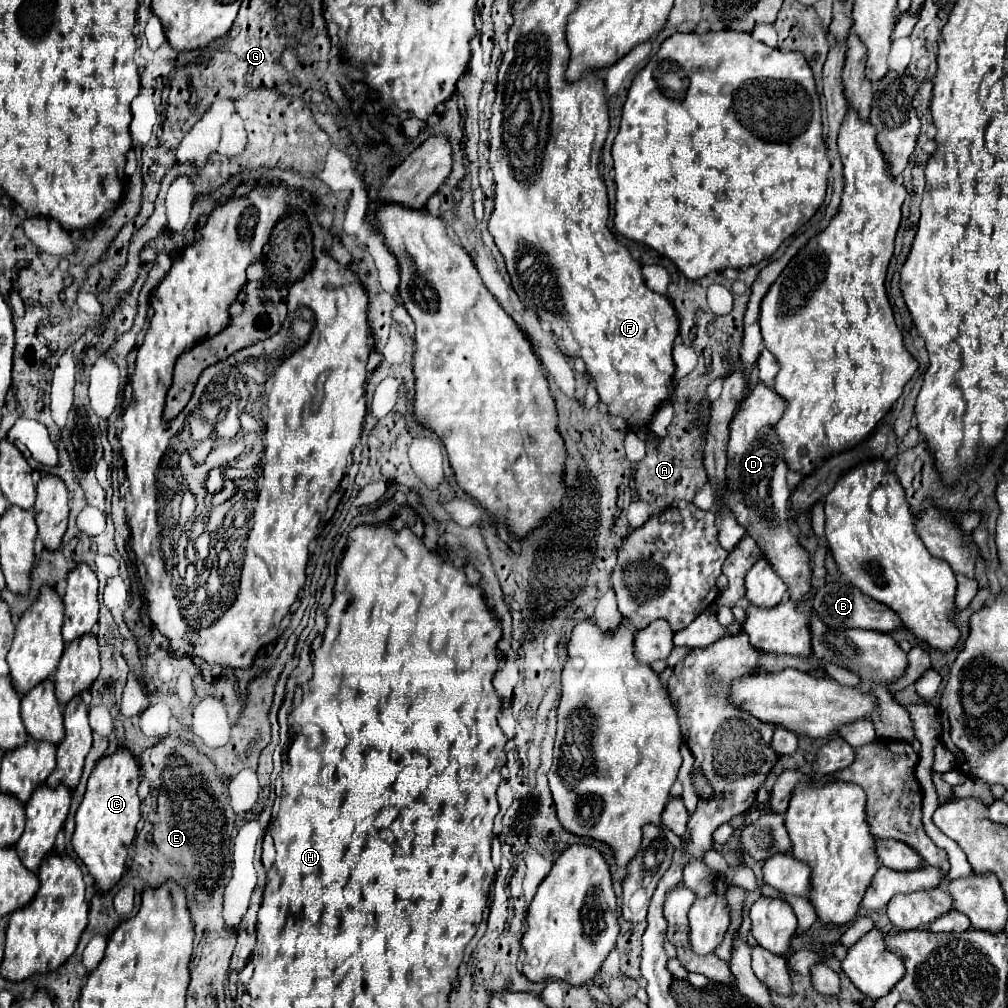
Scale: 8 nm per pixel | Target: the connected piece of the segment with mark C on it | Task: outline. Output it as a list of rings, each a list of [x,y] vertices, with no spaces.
[[[118,747],[112,755],[104,755],[96,761],[84,799],[76,811],[76,831],[72,845],[100,891],[108,891],[122,877],[128,849],[140,821],[140,797],[136,793],[138,783],[140,767],[136,757],[130,749]]]

